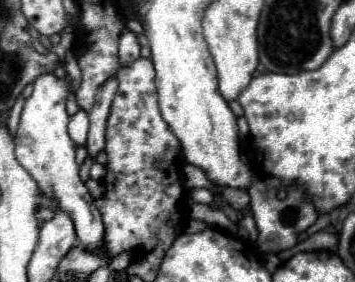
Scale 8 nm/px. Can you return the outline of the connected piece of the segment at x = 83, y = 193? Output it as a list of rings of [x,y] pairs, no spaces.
[[[42,74],[34,80],[34,92],[24,102],[16,132],[16,160],[24,170],[38,182],[46,198],[54,198],[58,208],[68,212],[74,220],[78,240],[84,248],[100,252],[104,238],[104,224],[100,212],[94,206],[94,198],[88,194],[88,188],[78,176],[78,164],[74,160],[74,142],[68,136],[68,114],[66,98],[70,96],[68,80],[58,80],[54,74]]]

